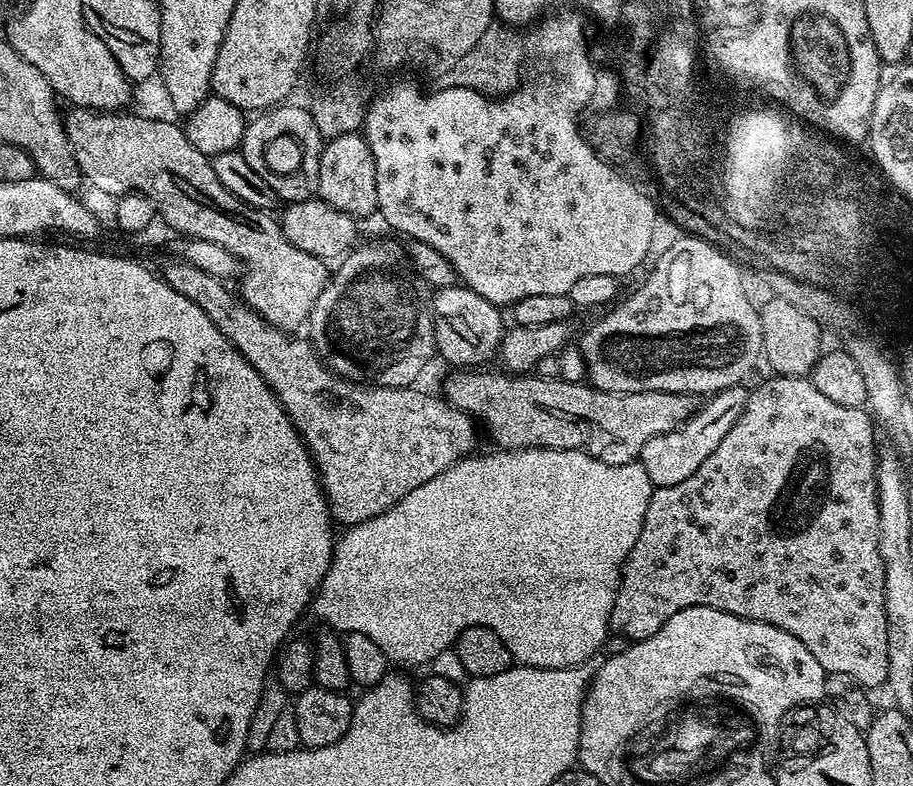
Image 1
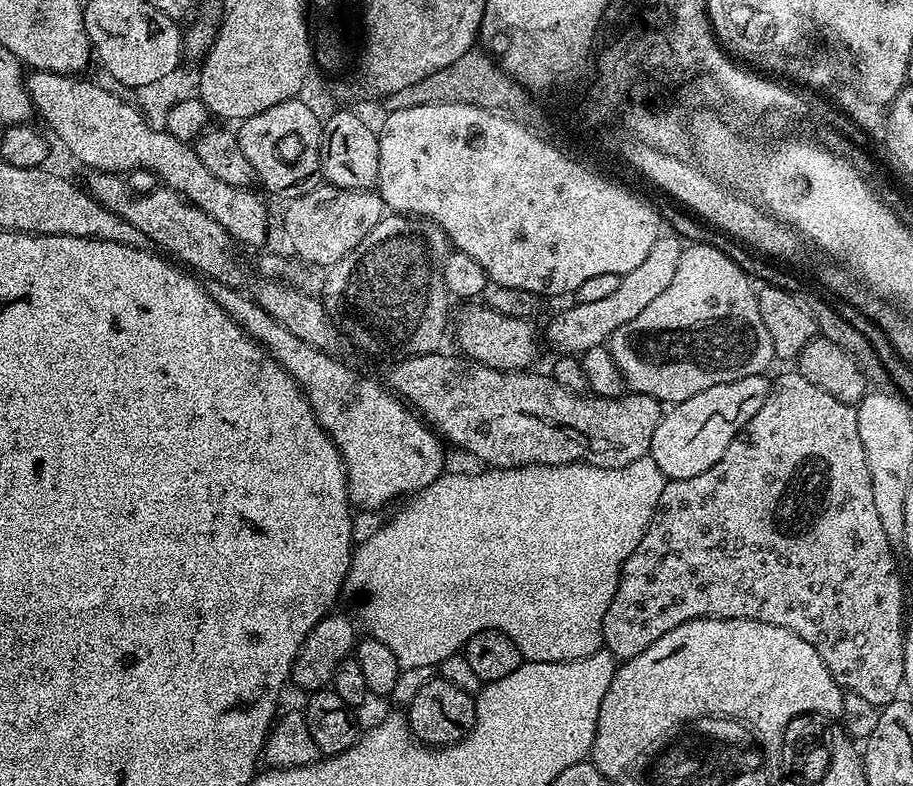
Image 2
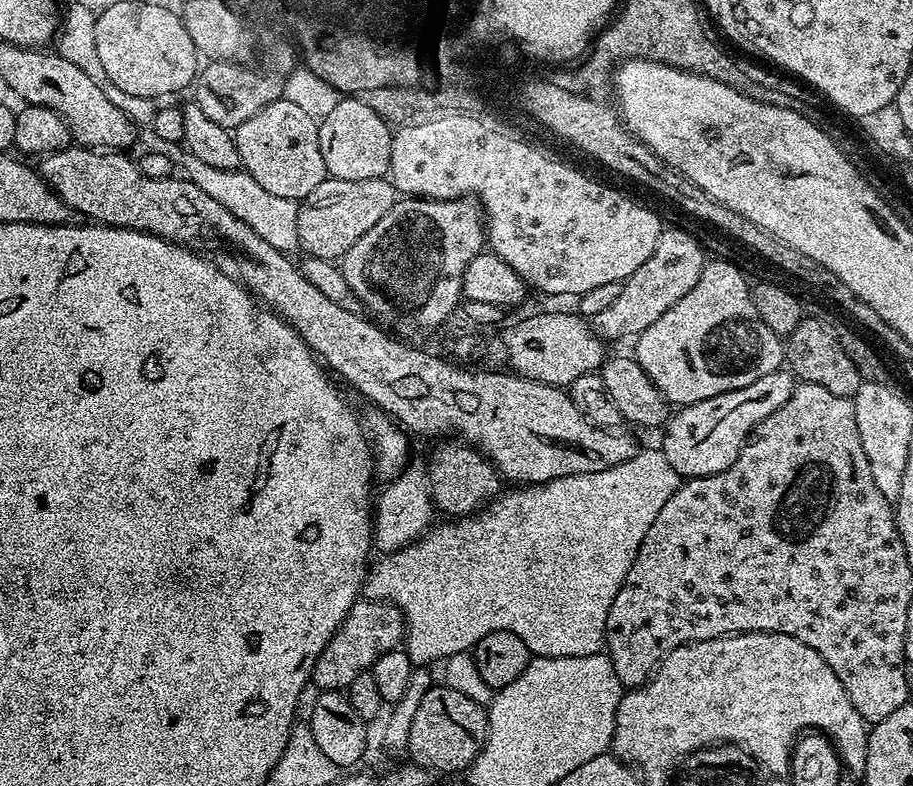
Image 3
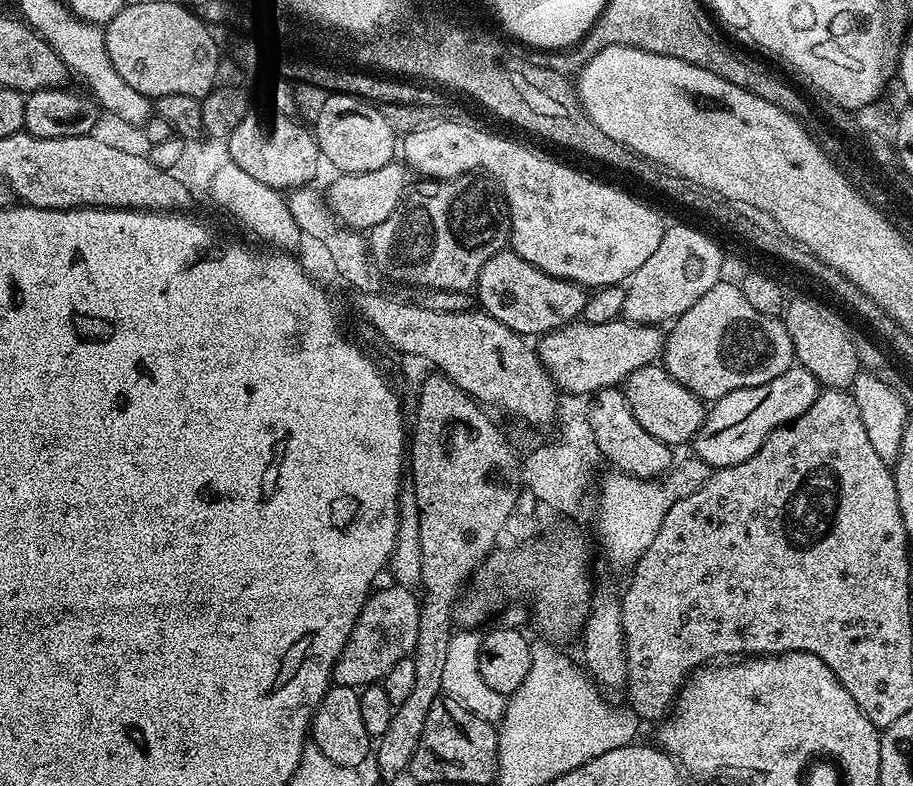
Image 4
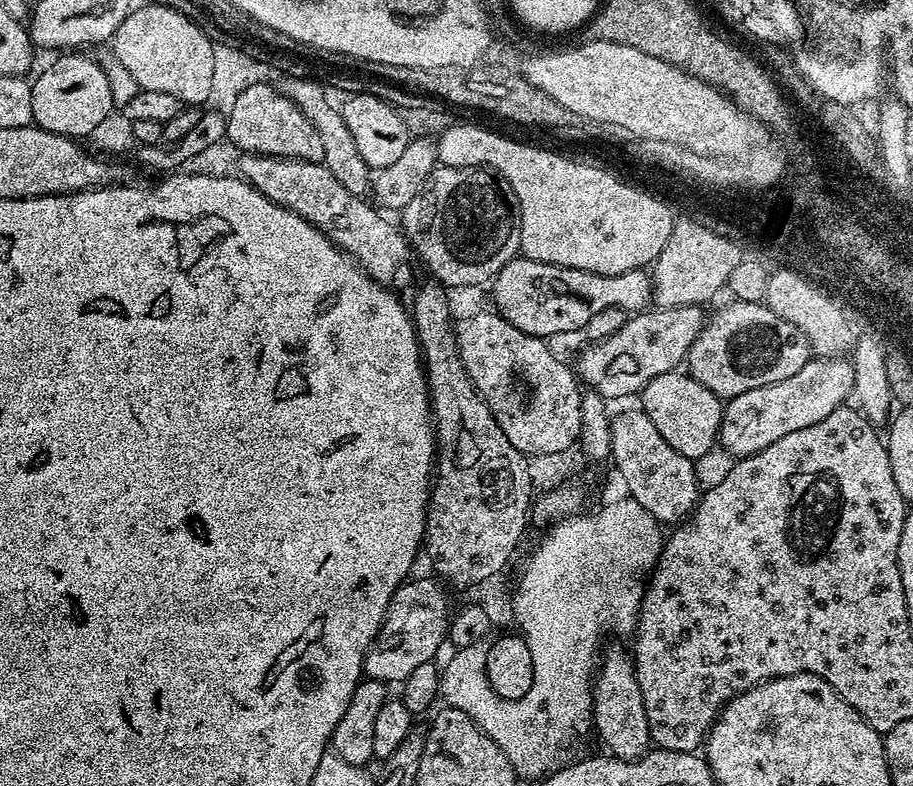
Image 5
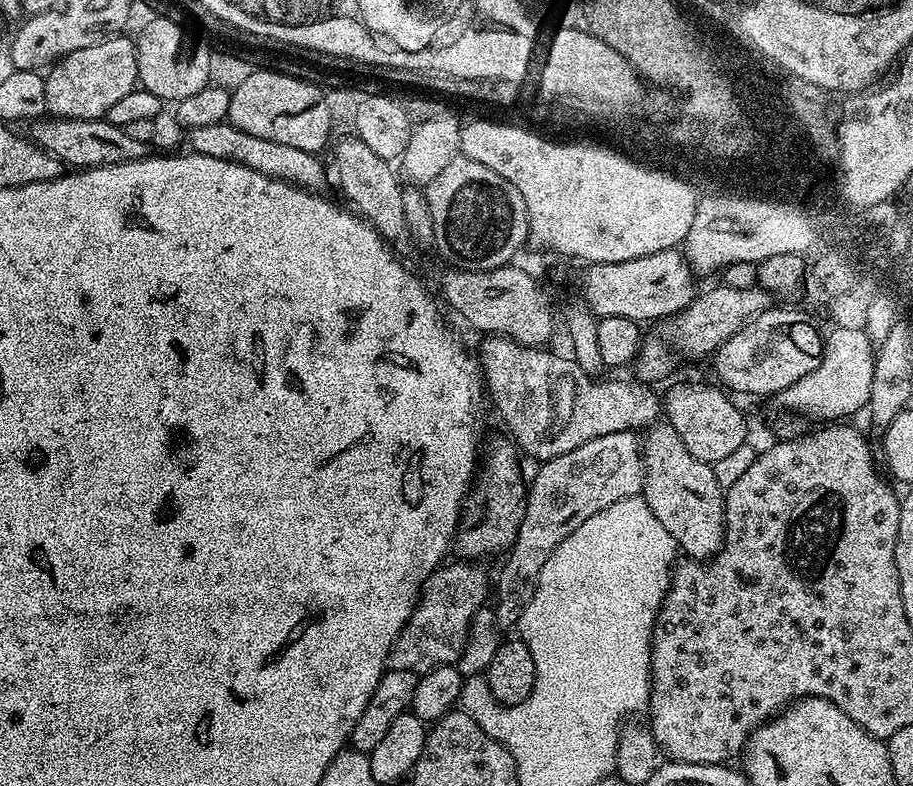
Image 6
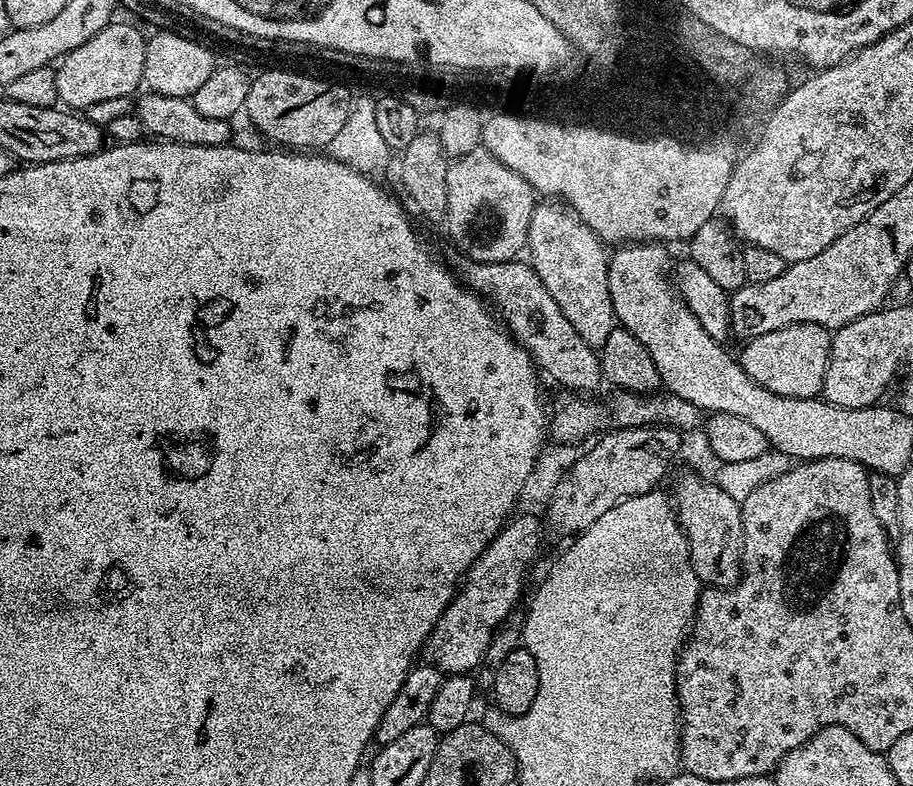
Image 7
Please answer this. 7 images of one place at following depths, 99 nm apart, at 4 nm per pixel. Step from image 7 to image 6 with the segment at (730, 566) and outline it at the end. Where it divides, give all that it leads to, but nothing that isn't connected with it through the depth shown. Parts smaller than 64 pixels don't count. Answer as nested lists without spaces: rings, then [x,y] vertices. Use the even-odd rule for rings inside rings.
[[[657,422],[642,436],[642,455],[644,458],[644,501],[650,506],[654,518],[666,526],[670,538],[674,538],[677,549],[685,557],[709,561],[720,552],[724,544],[724,494],[725,489],[718,482],[713,465],[698,461],[690,454],[675,432],[672,424]]]

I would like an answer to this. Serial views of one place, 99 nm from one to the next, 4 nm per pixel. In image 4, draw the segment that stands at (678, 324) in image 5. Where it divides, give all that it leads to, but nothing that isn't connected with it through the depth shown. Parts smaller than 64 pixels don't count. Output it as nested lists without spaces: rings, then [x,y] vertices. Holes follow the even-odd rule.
[[[623,318],[602,322],[601,324],[585,324],[573,322],[555,328],[553,332],[546,332],[539,337],[538,353],[541,363],[552,376],[553,382],[561,393],[588,394],[592,396],[603,388],[614,388],[625,383],[630,374],[639,367],[655,364],[663,357],[666,336],[659,327],[651,324],[632,324]]]

